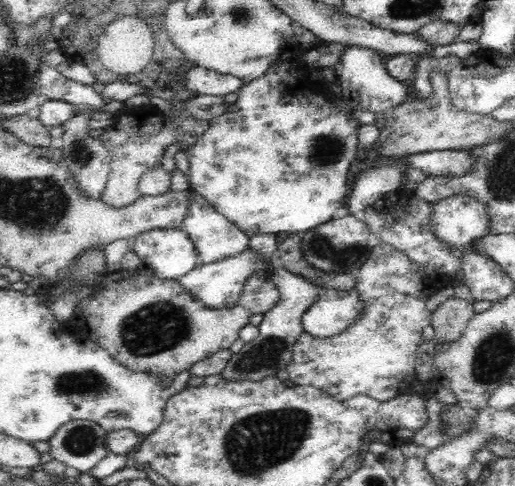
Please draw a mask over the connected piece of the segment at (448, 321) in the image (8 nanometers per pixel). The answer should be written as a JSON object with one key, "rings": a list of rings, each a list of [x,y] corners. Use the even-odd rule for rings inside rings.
{"rings":[[[453,296],[445,300],[430,313],[434,338],[439,343],[457,342],[475,313],[473,303],[465,299]]]}

